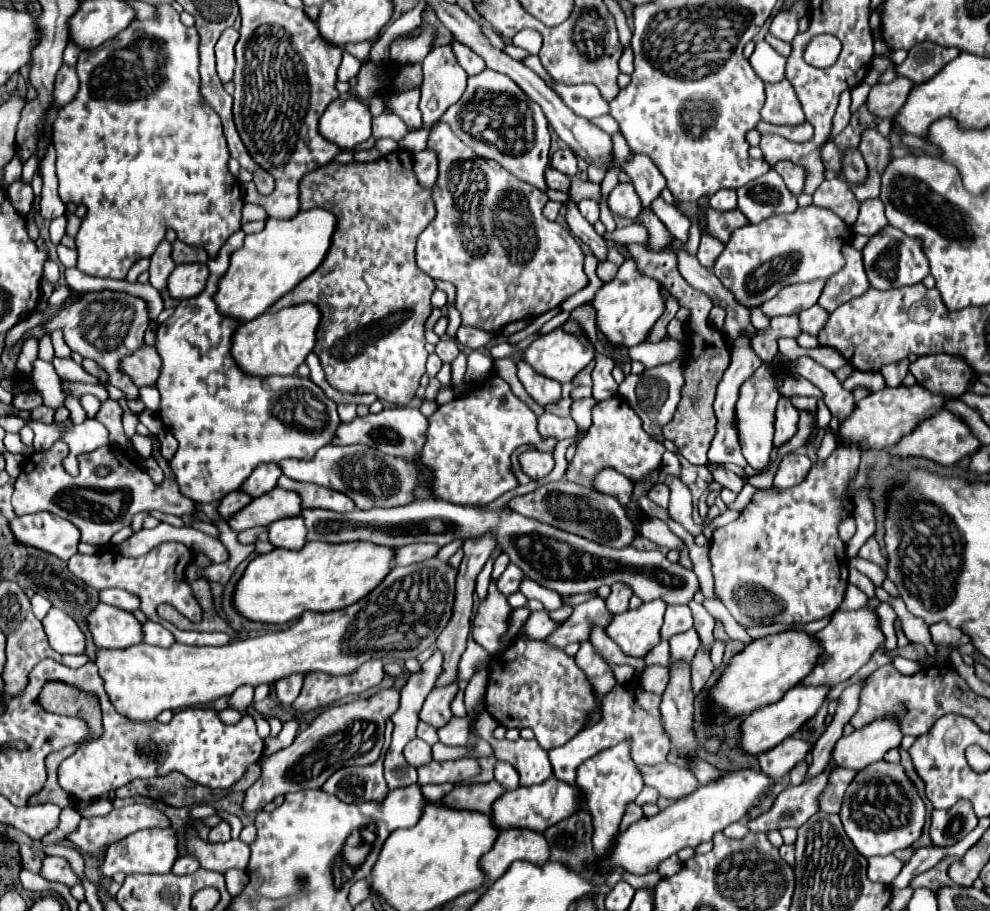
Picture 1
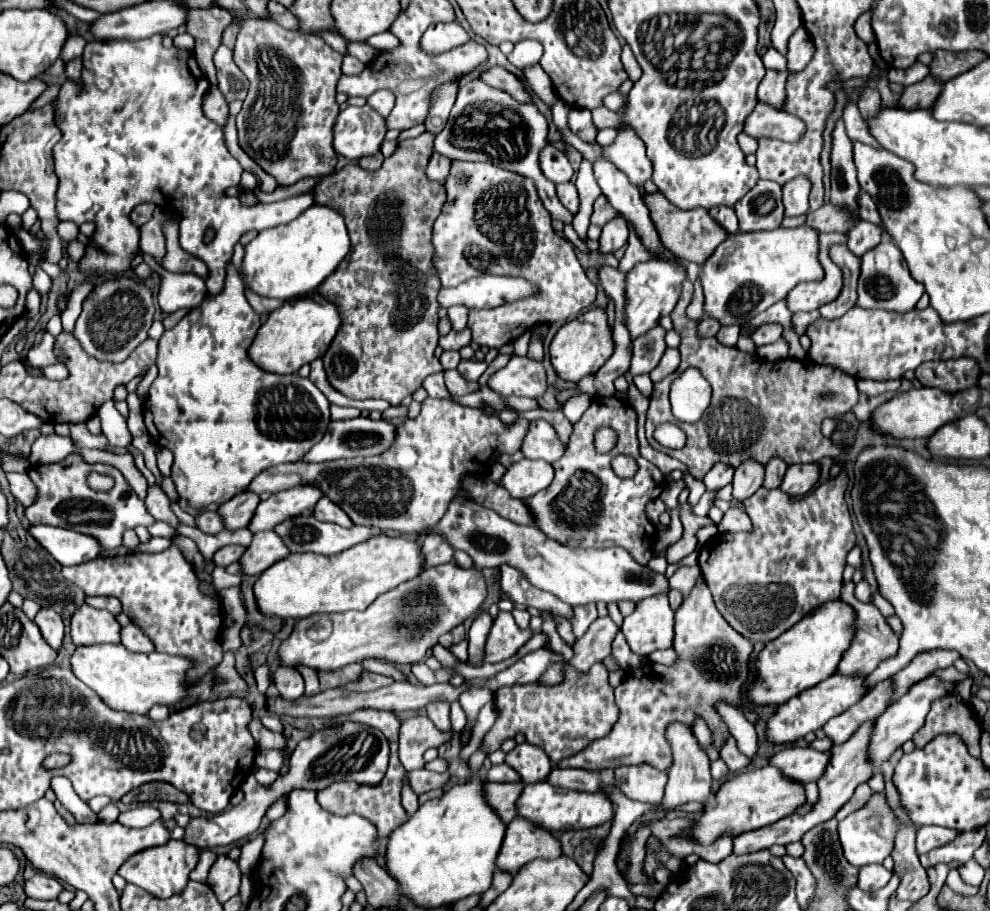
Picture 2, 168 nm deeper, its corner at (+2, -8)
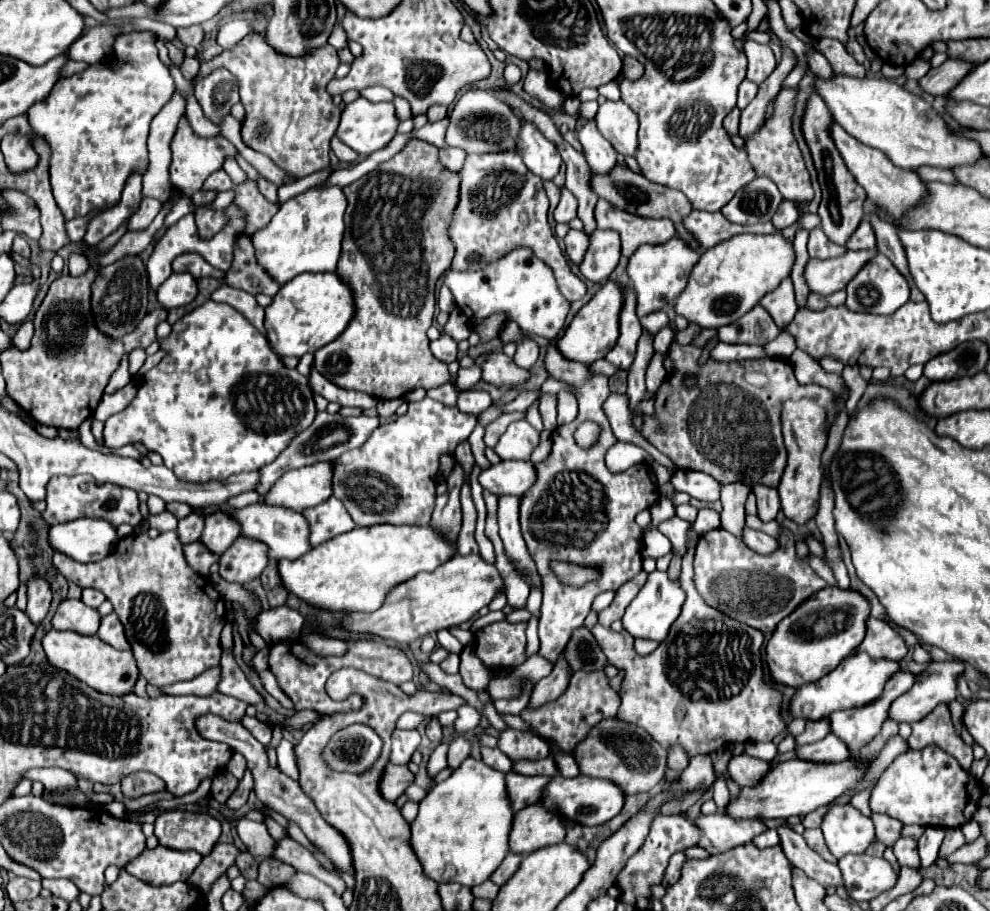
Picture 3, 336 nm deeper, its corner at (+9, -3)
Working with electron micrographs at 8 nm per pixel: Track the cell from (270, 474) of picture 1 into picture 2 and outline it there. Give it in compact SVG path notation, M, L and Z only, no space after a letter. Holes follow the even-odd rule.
M240 493L218 507L220 515L224 517L226 529L242 529L248 527L256 507L260 503L260 497L256 493Z

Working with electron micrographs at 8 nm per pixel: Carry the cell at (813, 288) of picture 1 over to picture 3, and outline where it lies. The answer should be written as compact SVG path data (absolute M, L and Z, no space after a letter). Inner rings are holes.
M847 250L843 256L829 258L829 260L809 260L805 268L805 278L809 284L809 290L829 296L837 290L843 290L849 280L865 266L877 250L861 250L861 252L851 252Z

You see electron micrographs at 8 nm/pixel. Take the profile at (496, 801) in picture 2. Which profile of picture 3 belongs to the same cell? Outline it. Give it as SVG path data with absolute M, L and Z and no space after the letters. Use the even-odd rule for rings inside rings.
M517 772L507 774L507 792L513 804L513 810L519 812L531 804L537 804L543 798L545 784L549 784L547 776L521 776Z

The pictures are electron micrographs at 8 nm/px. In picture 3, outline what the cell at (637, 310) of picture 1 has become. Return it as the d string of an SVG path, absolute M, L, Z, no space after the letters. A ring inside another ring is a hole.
M677 236L665 244L655 244L655 246L645 244L637 248L637 252L629 258L629 266L627 266L631 286L637 294L637 316L641 318L669 306L681 294L681 290L685 290L689 272L697 264L699 256L701 254L695 248L691 248L685 240Z

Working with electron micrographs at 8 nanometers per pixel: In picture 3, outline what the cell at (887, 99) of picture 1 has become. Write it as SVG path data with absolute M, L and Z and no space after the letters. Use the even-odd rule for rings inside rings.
M949 58L939 68L931 68L925 78L921 78L921 88L933 96L943 96L953 90L973 68L967 60L953 60Z

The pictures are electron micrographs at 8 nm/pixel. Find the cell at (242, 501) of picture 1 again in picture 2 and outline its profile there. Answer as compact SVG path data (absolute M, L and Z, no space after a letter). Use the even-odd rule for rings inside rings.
M202 511L198 517L196 517L196 523L198 527L204 531L204 533L210 533L210 535L216 535L220 531L224 531L224 519L220 517L218 511Z

